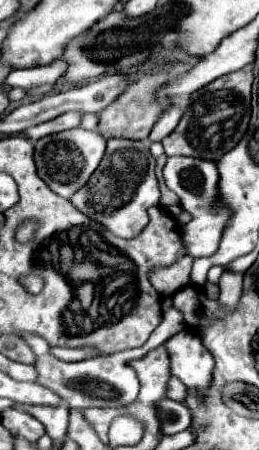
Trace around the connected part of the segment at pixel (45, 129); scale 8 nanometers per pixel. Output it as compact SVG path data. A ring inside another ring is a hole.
M69 111L69 113L59 115L57 119L51 119L51 121L47 121L47 123L41 123L41 125L37 125L37 127L27 129L25 135L27 135L27 139L37 141L37 139L41 139L41 137L45 137L45 135L51 135L51 133L57 133L57 131L67 131L67 129L79 127L81 117L83 117L81 111Z

